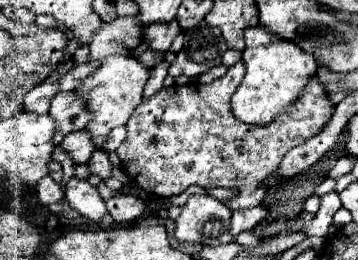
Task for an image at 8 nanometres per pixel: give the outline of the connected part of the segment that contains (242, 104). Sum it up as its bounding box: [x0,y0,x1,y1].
[232,25,318,125]

